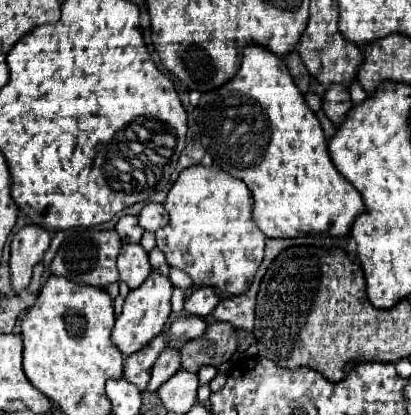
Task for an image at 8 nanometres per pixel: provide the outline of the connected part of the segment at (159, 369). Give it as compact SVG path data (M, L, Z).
M163 349L163 353L159 355L157 363L153 365L151 371L151 379L147 383L147 391L155 393L167 379L171 379L175 373L179 371L179 355L175 355L175 349Z

